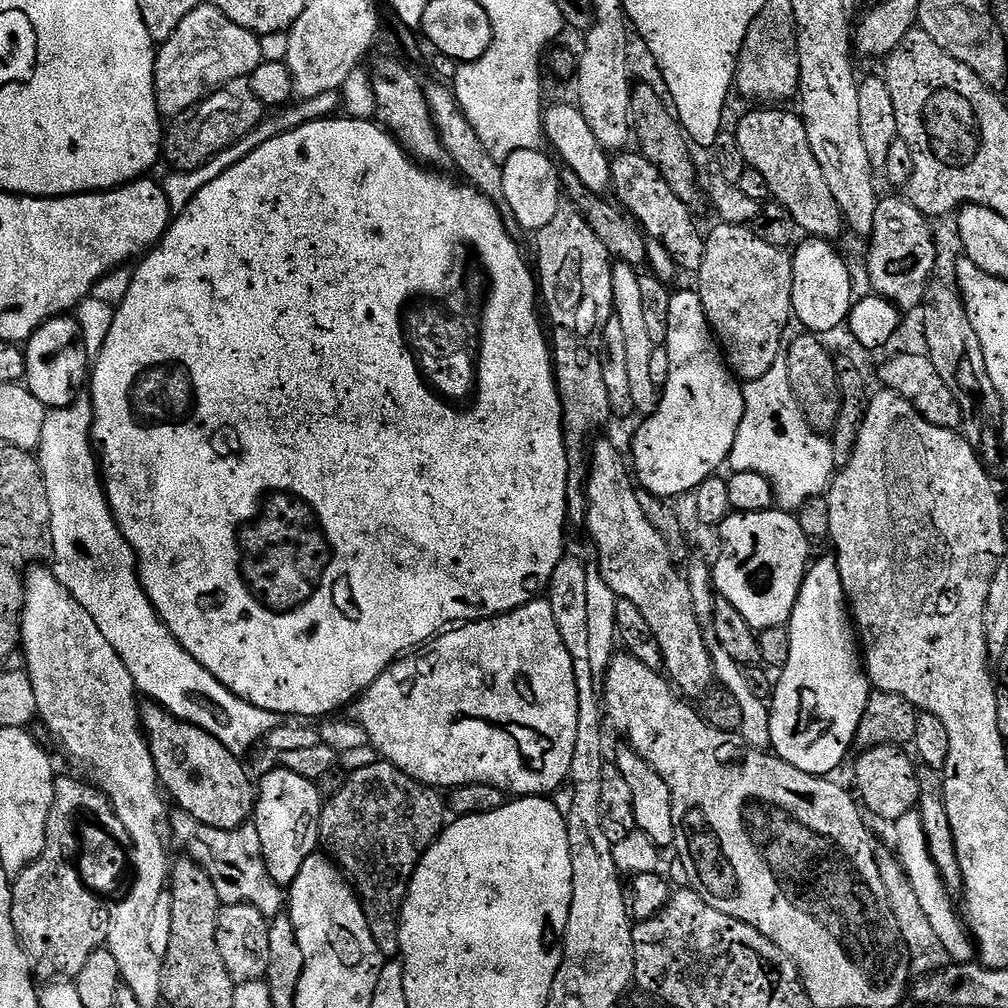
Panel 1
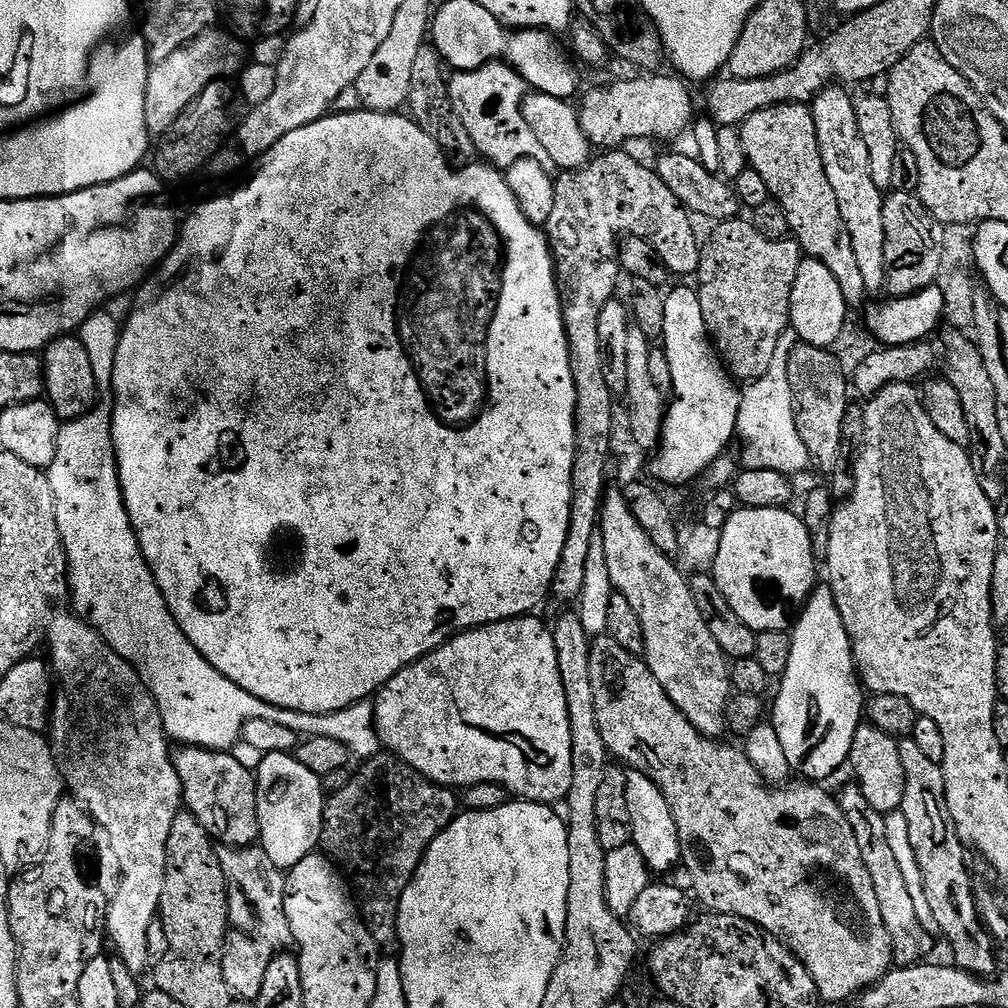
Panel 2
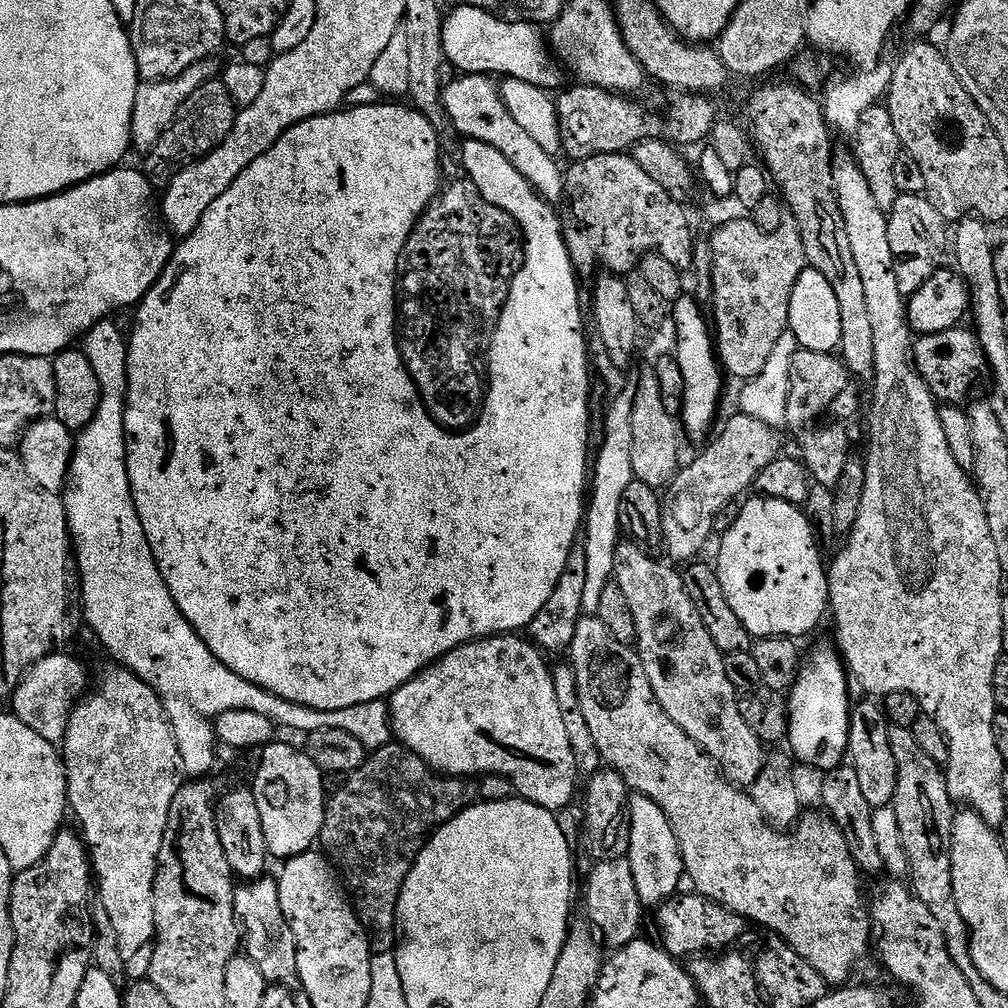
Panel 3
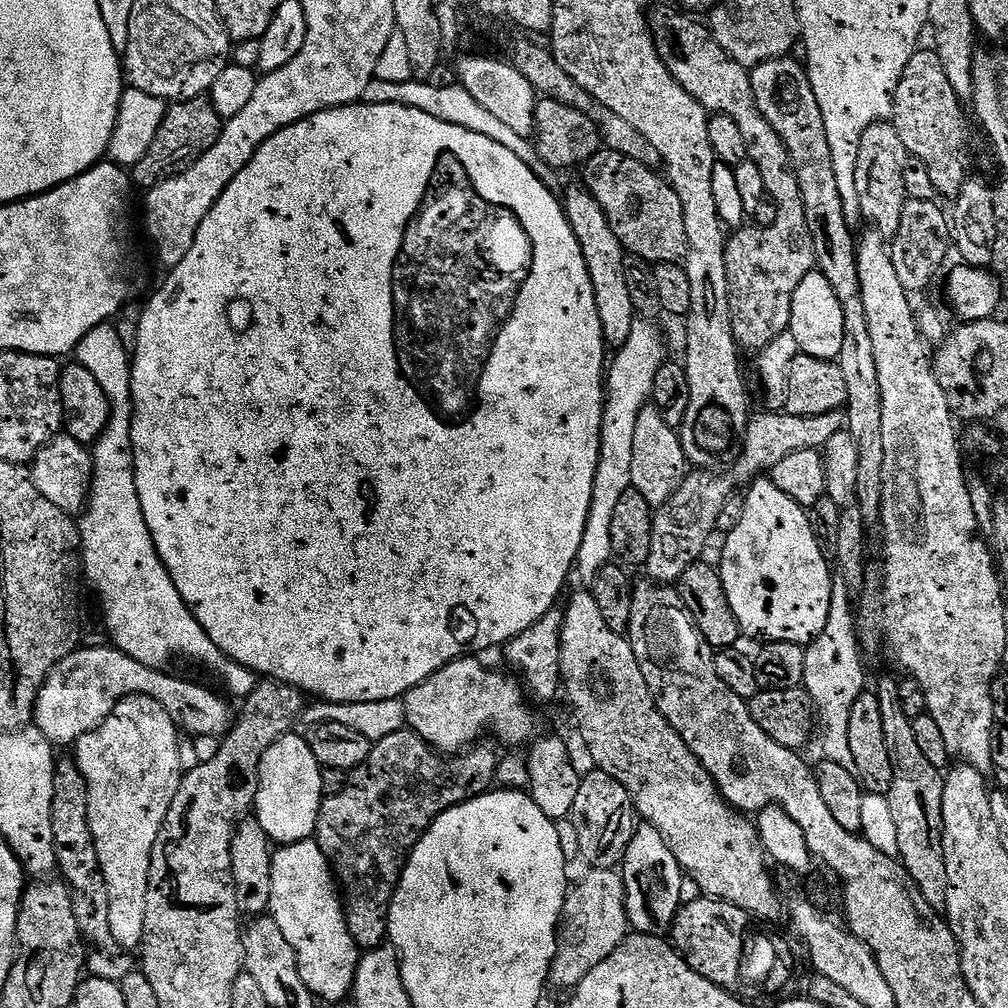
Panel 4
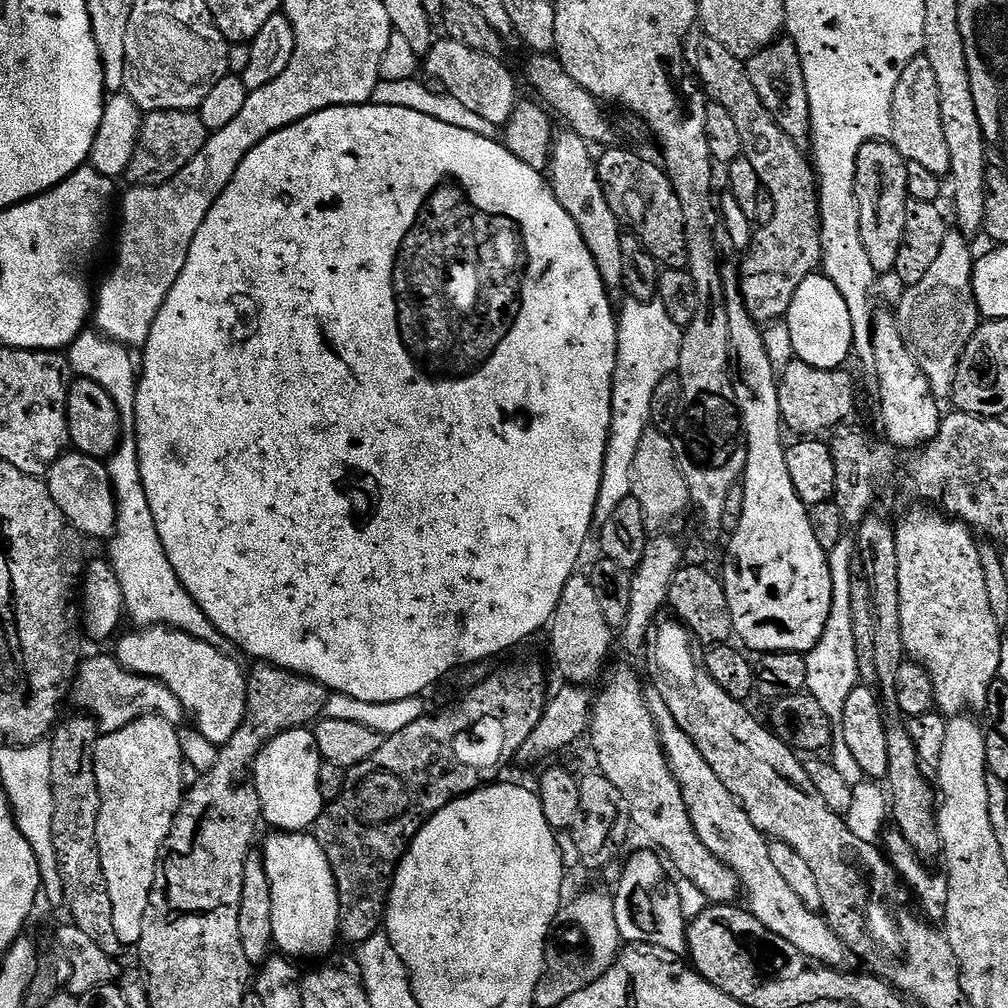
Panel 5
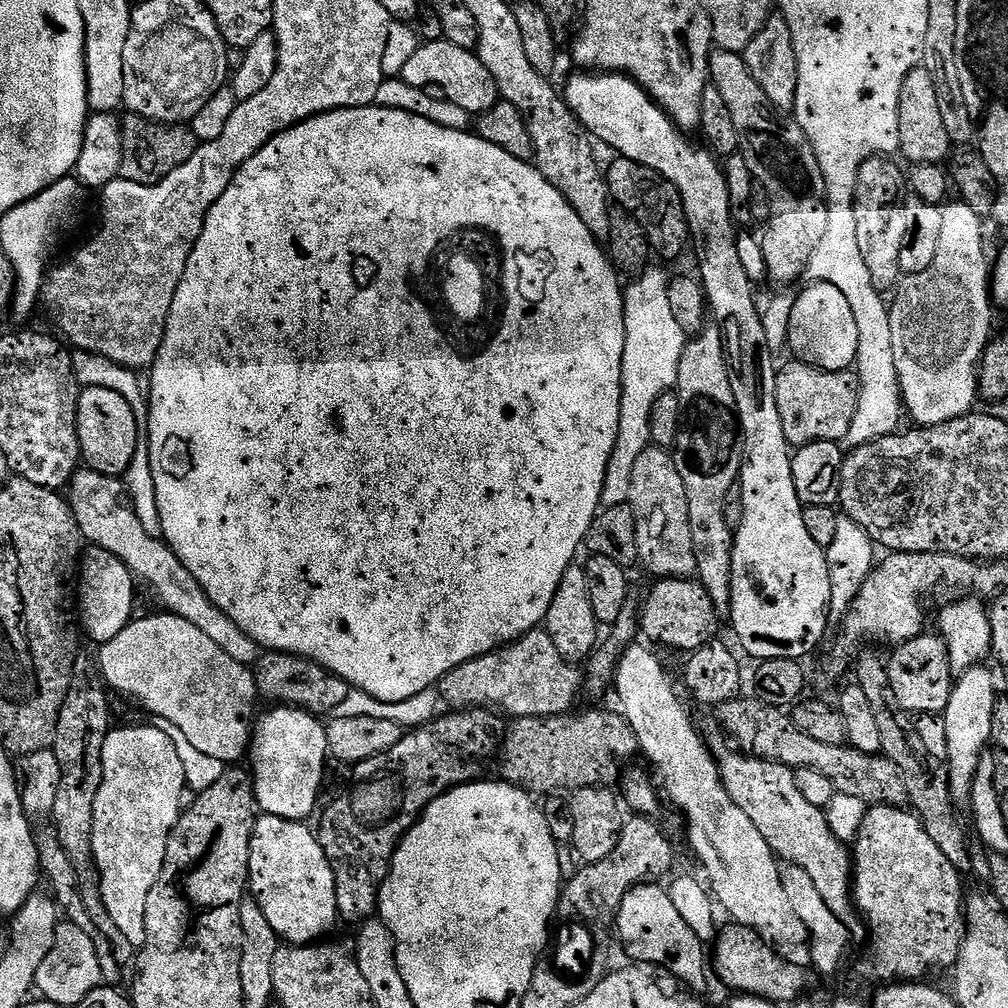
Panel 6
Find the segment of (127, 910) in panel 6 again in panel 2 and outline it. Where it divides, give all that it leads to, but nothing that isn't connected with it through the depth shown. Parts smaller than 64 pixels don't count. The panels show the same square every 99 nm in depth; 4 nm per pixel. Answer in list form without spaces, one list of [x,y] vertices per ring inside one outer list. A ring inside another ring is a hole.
[[[71,611],[58,612],[46,624],[47,659],[58,685],[50,713],[52,754],[71,799],[83,806],[102,833],[98,864],[112,879],[112,892],[110,888],[107,893],[107,939],[111,947],[116,947],[118,959],[131,972],[140,974],[149,967],[147,935],[150,922],[158,919],[160,911],[162,886],[166,882],[166,842],[170,826],[174,826],[174,818],[182,808],[182,786],[174,770],[173,749],[164,733],[162,714],[142,678],[87,622]]]

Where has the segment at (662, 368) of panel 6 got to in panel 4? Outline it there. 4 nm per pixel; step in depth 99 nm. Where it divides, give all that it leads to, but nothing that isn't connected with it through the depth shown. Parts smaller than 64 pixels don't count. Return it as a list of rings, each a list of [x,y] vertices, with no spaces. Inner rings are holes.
[[[648,318],[637,319],[636,325],[630,330],[630,338],[620,348],[615,349],[613,358],[606,368],[606,387],[604,390],[604,413],[602,414],[602,430],[600,431],[600,461],[594,474],[594,494],[590,502],[590,514],[586,518],[586,530],[582,534],[582,546],[578,546],[578,558],[574,569],[575,575],[581,576],[584,582],[590,582],[612,559],[612,543],[610,542],[610,522],[614,522],[614,509],[618,506],[622,494],[632,487],[630,466],[634,463],[634,426],[638,423],[638,414],[652,399],[654,374],[666,362],[664,356],[664,336],[655,328]]]

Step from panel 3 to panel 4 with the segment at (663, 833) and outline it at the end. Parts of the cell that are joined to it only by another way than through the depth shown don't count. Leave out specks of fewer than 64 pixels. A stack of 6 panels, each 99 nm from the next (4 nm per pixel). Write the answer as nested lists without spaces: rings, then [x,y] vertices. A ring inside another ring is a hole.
[[[641,823],[632,836],[622,865],[626,914],[631,931],[646,936],[664,936],[671,929],[682,903],[680,891],[686,885],[686,873],[670,850],[664,836],[650,824]]]

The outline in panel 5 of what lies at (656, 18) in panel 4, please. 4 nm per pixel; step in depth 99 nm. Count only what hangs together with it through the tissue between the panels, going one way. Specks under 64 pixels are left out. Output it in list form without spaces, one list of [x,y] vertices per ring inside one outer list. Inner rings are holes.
[[[701,39],[700,49],[696,52],[696,72],[700,75],[703,91],[713,104],[726,106],[730,118],[738,126],[738,134],[742,134],[742,146],[745,158],[754,166],[760,179],[760,187],[774,198],[774,218],[770,222],[755,229],[752,246],[743,253],[744,265],[739,265],[740,293],[746,302],[746,310],[753,320],[761,326],[783,321],[790,310],[790,302],[794,298],[794,290],[802,286],[802,282],[813,275],[821,267],[820,250],[820,194],[816,182],[816,170],[811,159],[804,157],[799,143],[790,139],[770,118],[766,106],[762,106],[762,98],[758,98],[758,90],[754,90],[754,82],[750,82],[745,61],[740,60],[722,42]]]

